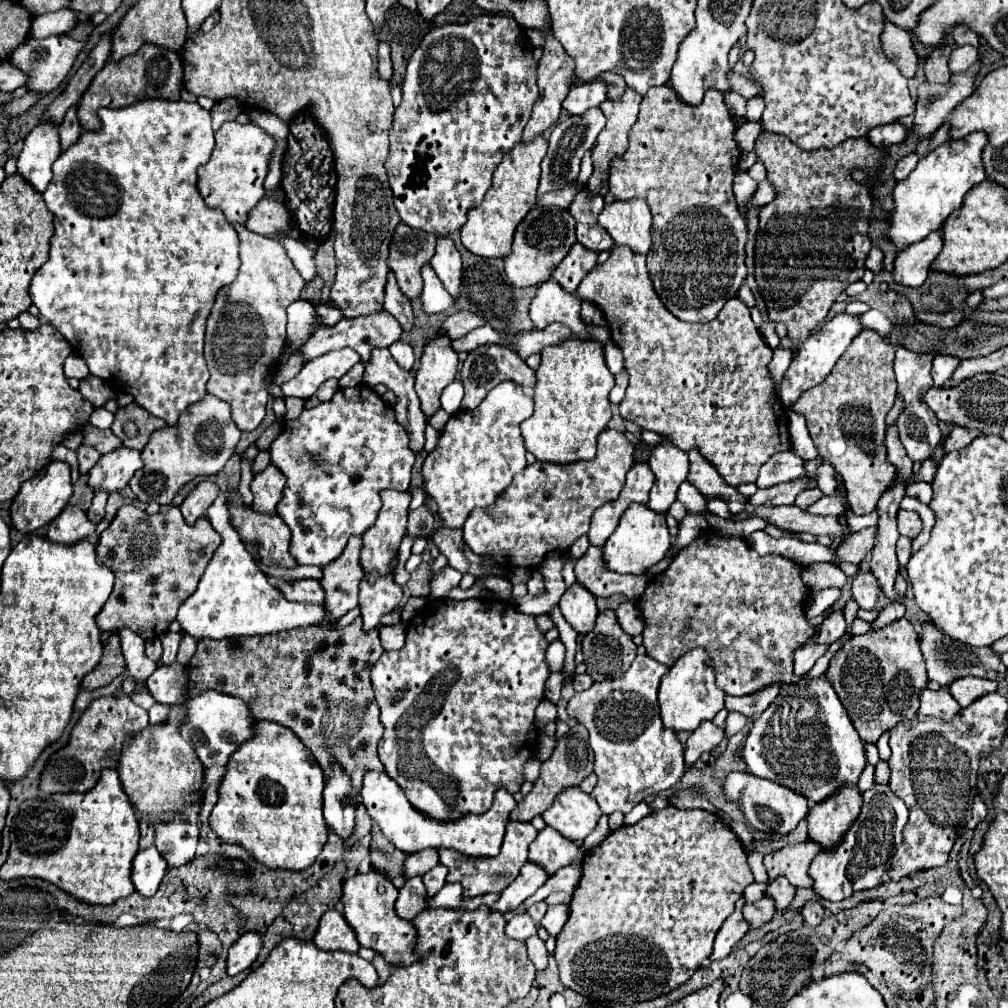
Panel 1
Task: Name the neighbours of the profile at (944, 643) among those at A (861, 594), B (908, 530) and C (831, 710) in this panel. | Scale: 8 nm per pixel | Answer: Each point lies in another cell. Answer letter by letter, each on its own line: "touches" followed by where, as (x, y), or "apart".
A: apart
B: apart
C: apart

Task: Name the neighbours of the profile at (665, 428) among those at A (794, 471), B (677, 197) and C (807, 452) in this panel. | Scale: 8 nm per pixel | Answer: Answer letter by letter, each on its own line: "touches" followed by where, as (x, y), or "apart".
A: touches (768, 459)
B: touches (668, 309)
C: touches (789, 431)

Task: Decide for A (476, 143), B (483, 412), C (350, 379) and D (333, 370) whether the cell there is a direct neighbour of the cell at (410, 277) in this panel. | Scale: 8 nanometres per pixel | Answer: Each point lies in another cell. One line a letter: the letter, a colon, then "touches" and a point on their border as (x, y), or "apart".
A: touches (419, 229)
B: apart
C: apart
D: apart

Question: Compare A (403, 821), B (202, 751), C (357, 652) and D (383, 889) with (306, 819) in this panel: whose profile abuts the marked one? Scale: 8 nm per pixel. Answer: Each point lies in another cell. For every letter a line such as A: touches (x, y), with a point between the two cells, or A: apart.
A: apart
B: touches (241, 743)
C: touches (301, 740)
D: apart

